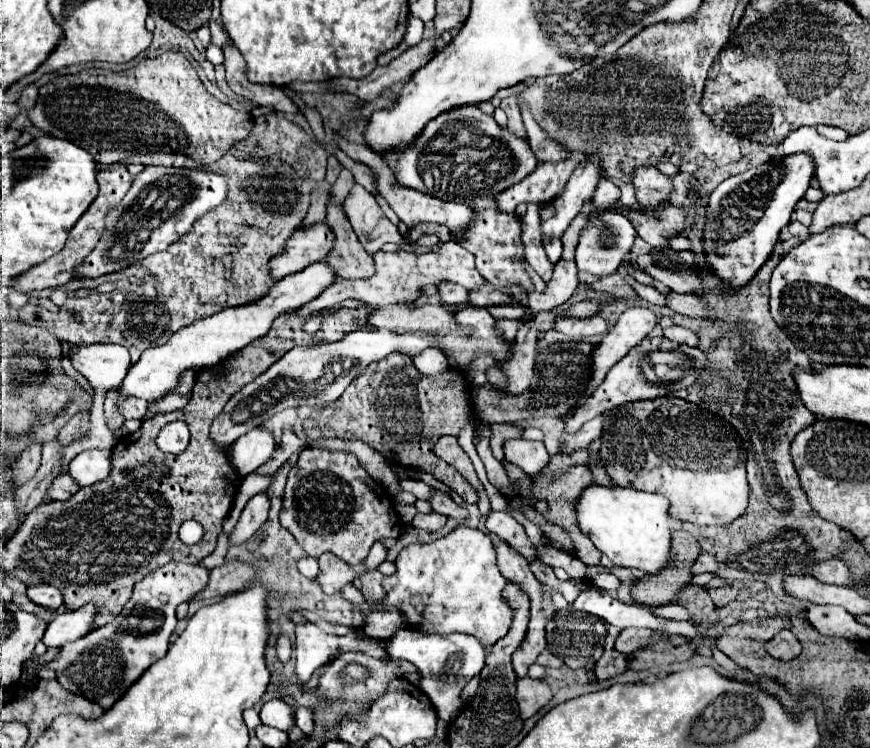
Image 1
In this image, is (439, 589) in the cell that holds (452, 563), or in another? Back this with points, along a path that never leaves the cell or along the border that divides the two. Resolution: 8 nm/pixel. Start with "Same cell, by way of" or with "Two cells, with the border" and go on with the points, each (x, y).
Same cell, by way of (440, 573)

